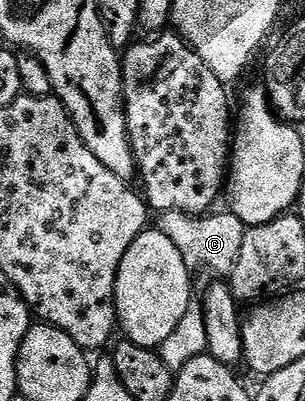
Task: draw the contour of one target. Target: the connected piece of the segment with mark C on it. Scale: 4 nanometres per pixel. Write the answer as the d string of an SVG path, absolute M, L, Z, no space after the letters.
M165 211L158 214L155 227L176 244L189 269L205 269L215 273L214 276L227 277L236 266L247 226L230 211L213 214L199 216L181 211Z

